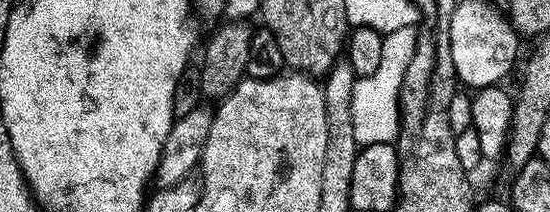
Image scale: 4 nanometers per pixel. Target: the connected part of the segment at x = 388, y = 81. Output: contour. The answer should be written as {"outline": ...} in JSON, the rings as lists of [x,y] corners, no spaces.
{"outline":[[[416,26],[399,28],[384,36],[377,70],[367,77],[356,78],[352,87],[351,121],[358,146],[392,144],[400,129],[400,96],[403,76],[417,43]]]}

